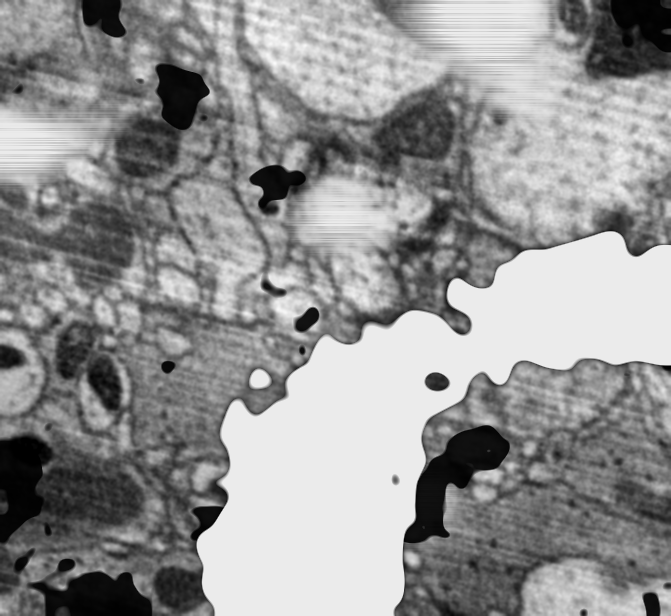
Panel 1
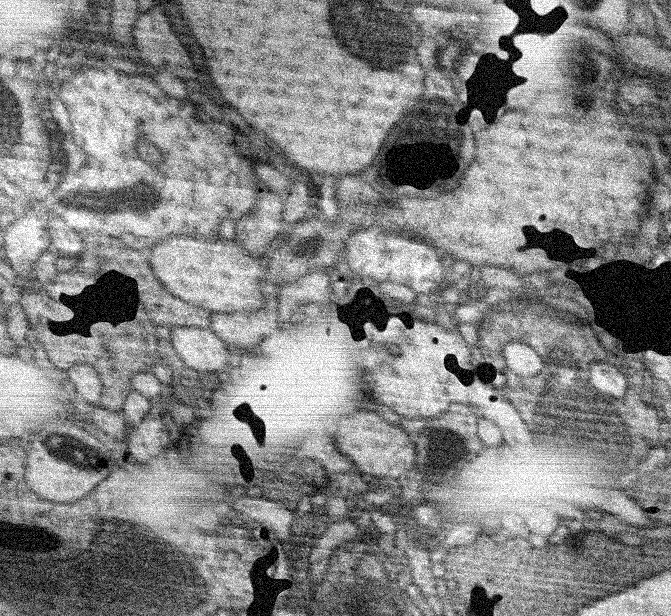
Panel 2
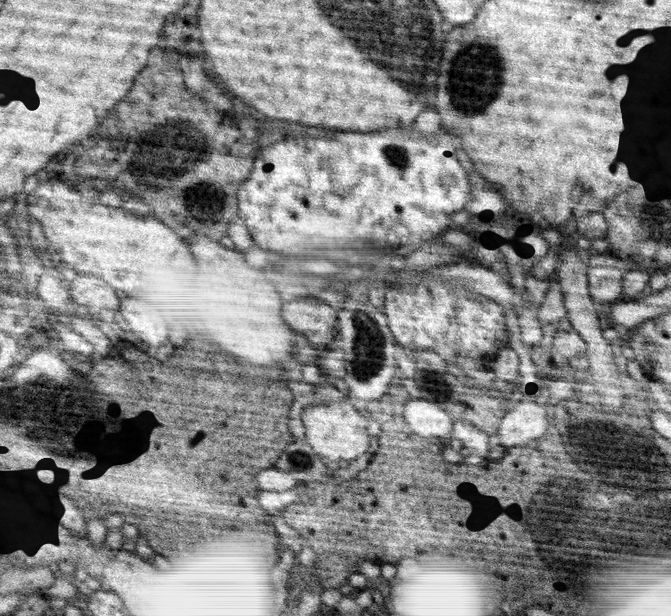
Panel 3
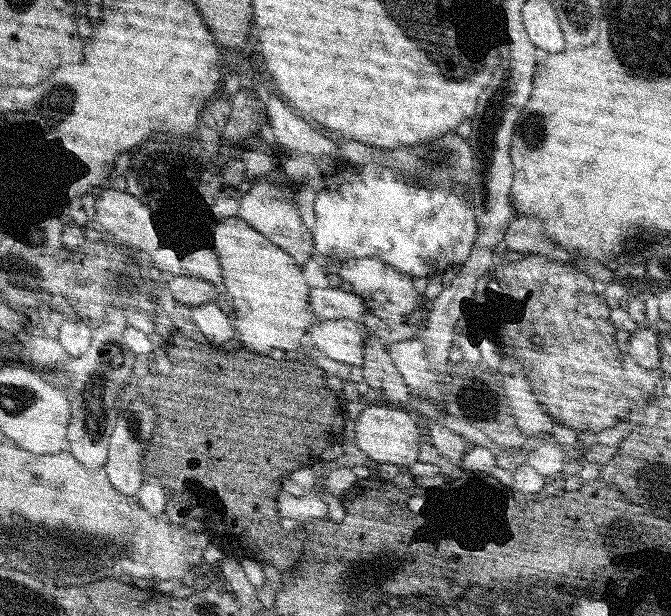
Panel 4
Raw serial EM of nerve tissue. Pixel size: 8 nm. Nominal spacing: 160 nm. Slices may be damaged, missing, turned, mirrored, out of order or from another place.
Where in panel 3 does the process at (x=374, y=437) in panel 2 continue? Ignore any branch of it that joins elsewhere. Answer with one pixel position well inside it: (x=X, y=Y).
(x=337, y=431)

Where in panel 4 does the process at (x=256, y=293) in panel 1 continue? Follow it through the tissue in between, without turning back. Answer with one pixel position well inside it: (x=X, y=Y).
(x=327, y=304)

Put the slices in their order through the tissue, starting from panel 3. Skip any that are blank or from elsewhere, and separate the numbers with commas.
3, 4, 1, 2

